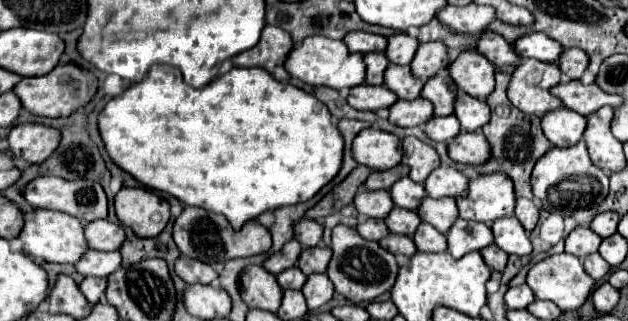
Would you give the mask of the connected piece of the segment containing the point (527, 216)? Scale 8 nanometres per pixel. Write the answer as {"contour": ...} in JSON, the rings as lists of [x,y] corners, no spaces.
{"contour":[[[518,198],[514,216],[522,222],[522,226],[526,228],[526,232],[532,232],[536,228],[536,224],[538,224],[538,218],[540,218],[540,206],[534,200]]]}

